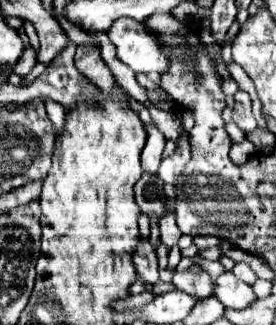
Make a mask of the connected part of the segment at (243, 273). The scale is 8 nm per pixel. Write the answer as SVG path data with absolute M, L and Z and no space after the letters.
M237 263L235 269L233 269L233 273L235 273L239 279L243 279L245 283L249 283L249 285L253 285L253 281L257 279L255 273L253 273L253 271L249 269L249 265L245 265L245 263Z

